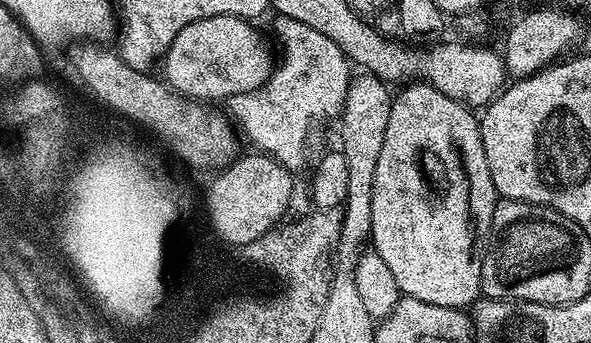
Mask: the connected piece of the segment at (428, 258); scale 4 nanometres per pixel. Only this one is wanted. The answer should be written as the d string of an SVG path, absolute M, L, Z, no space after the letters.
M412 82L401 88L392 102L378 170L374 170L370 244L394 274L394 282L404 296L464 310L475 305L481 295L482 252L476 247L483 236L485 239L489 235L498 203L494 178L490 178L490 166L486 166L486 150L482 150L480 121L475 111L432 84Z

